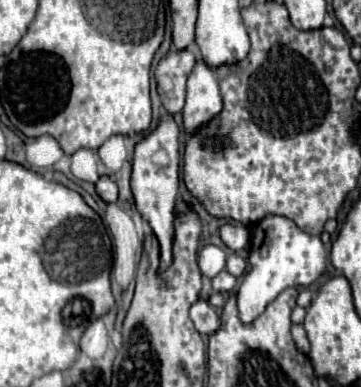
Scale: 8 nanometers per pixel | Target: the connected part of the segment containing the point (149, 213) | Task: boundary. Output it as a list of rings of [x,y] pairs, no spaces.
[[[170,114],[162,118],[158,128],[146,136],[134,150],[132,162],[132,194],[140,216],[150,224],[154,236],[160,242],[160,264],[168,268],[172,264],[172,242],[174,242],[174,204],[178,194],[178,126]]]

